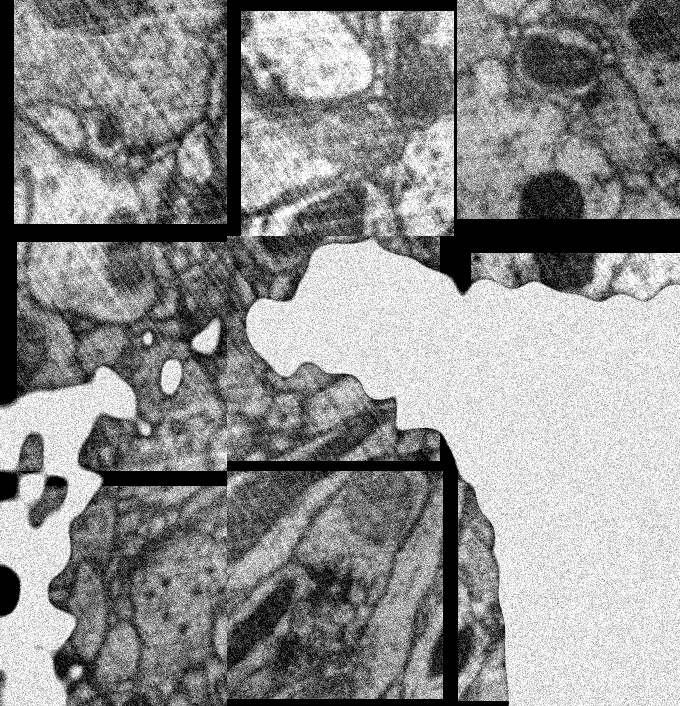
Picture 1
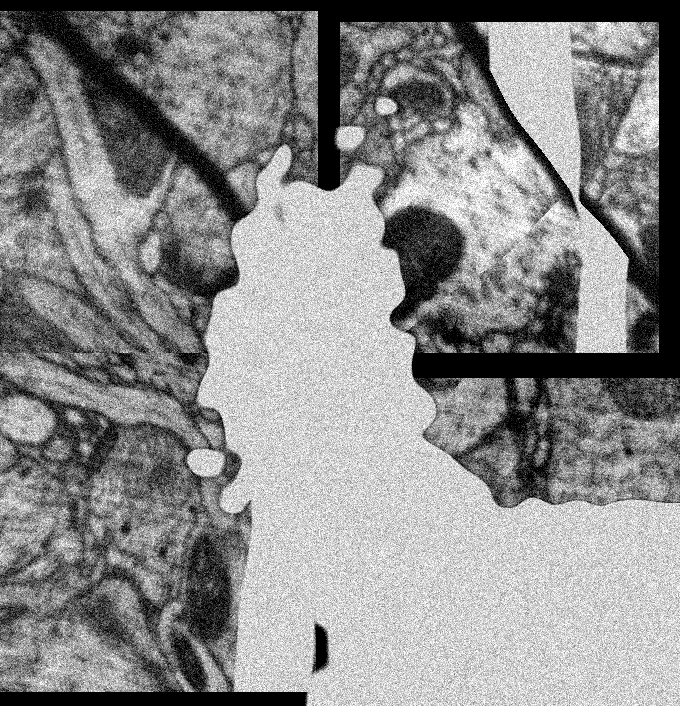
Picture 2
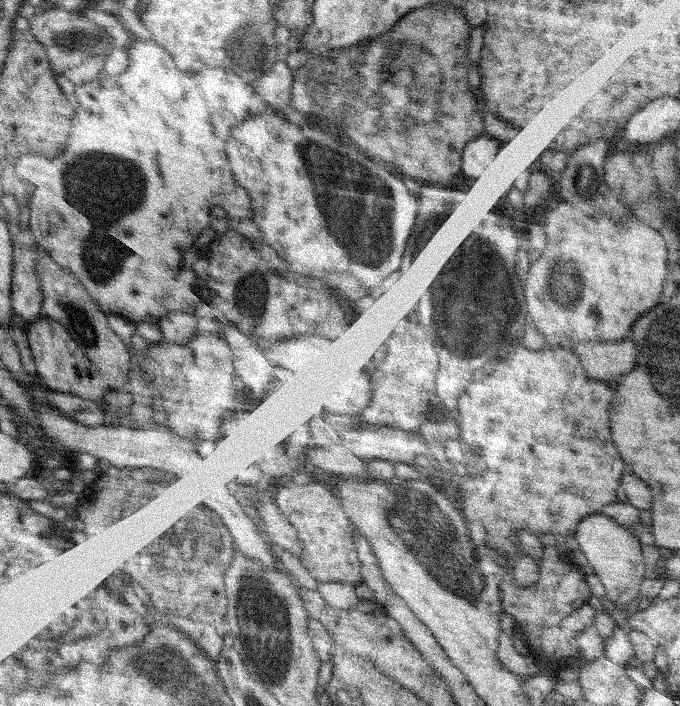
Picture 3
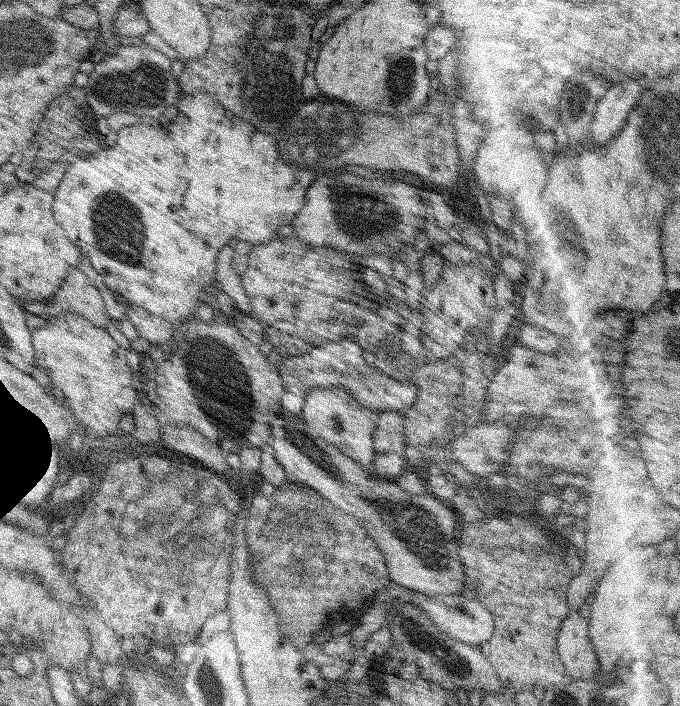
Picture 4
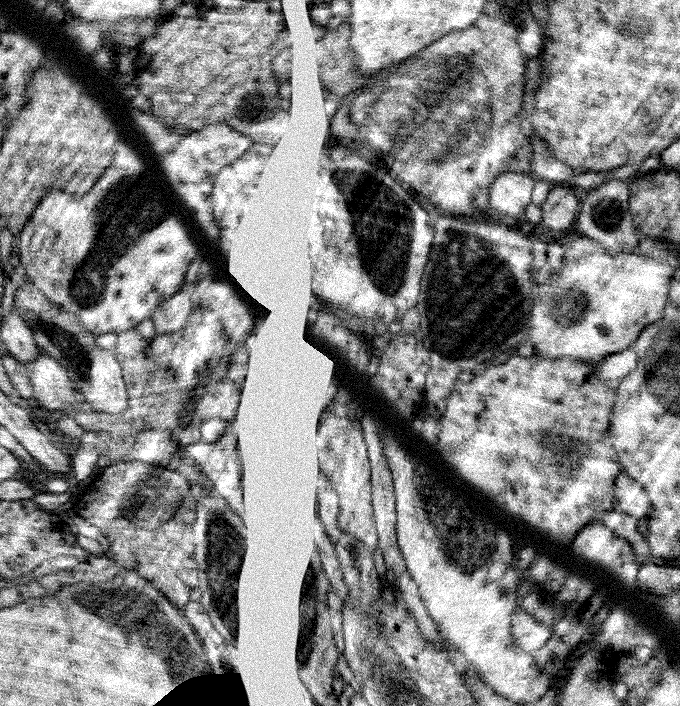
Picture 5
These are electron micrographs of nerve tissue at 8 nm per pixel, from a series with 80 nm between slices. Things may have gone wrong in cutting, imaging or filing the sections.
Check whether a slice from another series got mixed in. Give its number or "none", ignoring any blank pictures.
none

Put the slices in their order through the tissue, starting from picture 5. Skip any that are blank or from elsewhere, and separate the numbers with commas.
5, 3, 2, 1, 4

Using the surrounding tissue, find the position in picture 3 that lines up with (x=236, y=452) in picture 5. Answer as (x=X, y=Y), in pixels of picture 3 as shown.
(x=272, y=501)

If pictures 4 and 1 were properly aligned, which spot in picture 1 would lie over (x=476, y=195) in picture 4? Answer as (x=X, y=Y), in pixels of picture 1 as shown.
(x=217, y=189)

